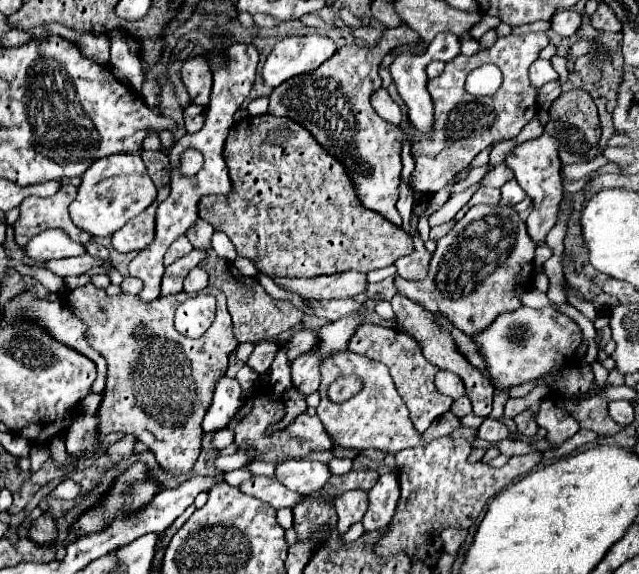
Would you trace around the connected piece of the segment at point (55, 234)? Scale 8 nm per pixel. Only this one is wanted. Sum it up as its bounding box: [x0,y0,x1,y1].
[25,229,85,265]

